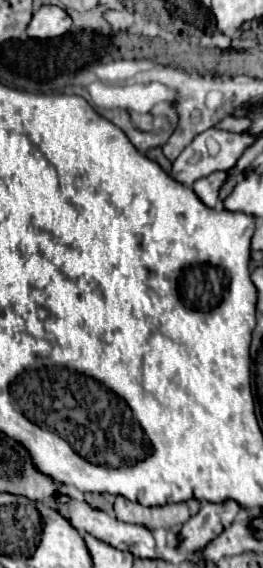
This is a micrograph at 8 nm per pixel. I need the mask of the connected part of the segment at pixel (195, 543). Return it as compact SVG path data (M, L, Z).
M224 500L220 504L204 502L196 516L190 518L180 530L180 552L192 552L206 546L224 528L228 528L242 506L234 500Z

